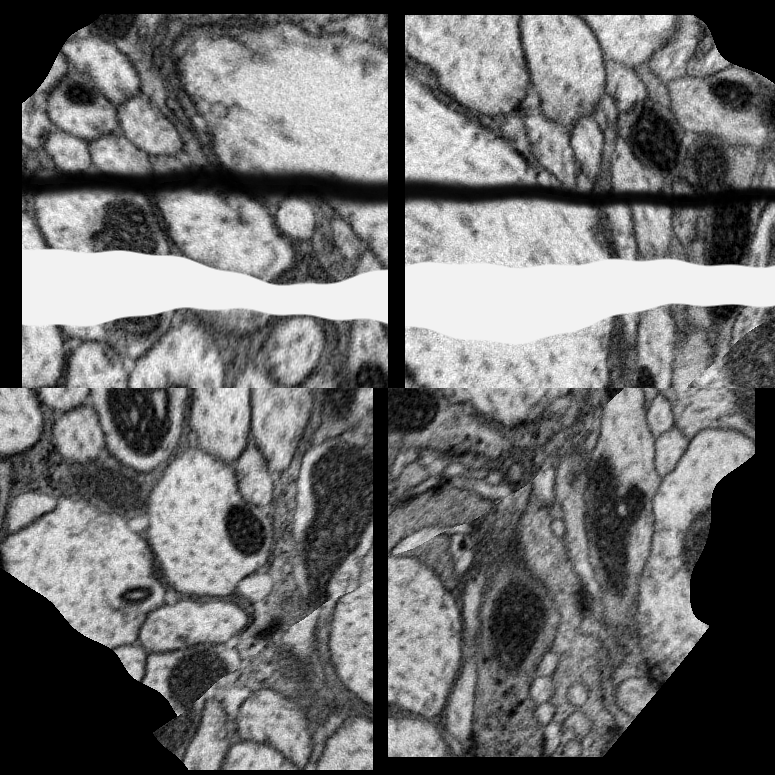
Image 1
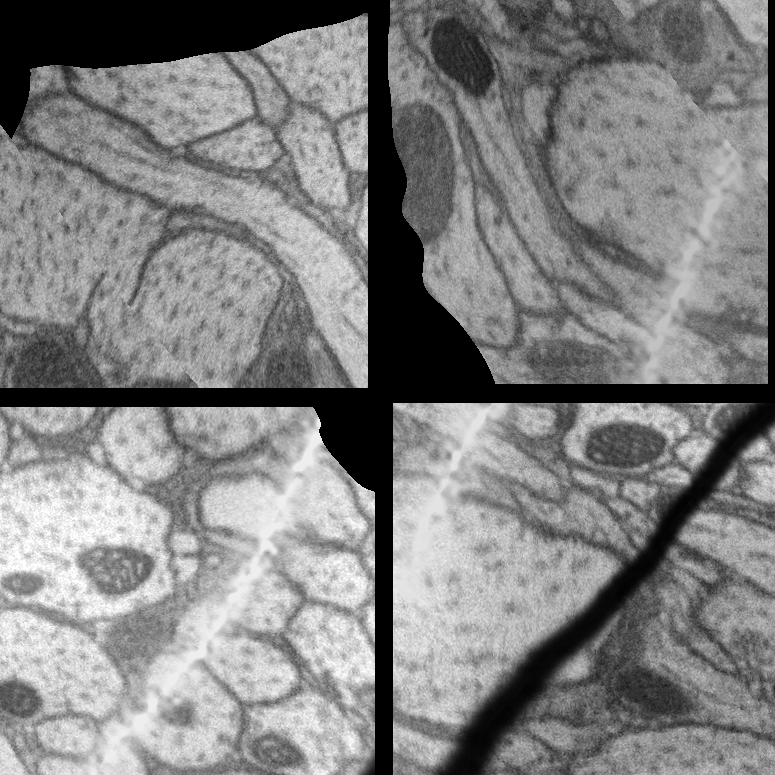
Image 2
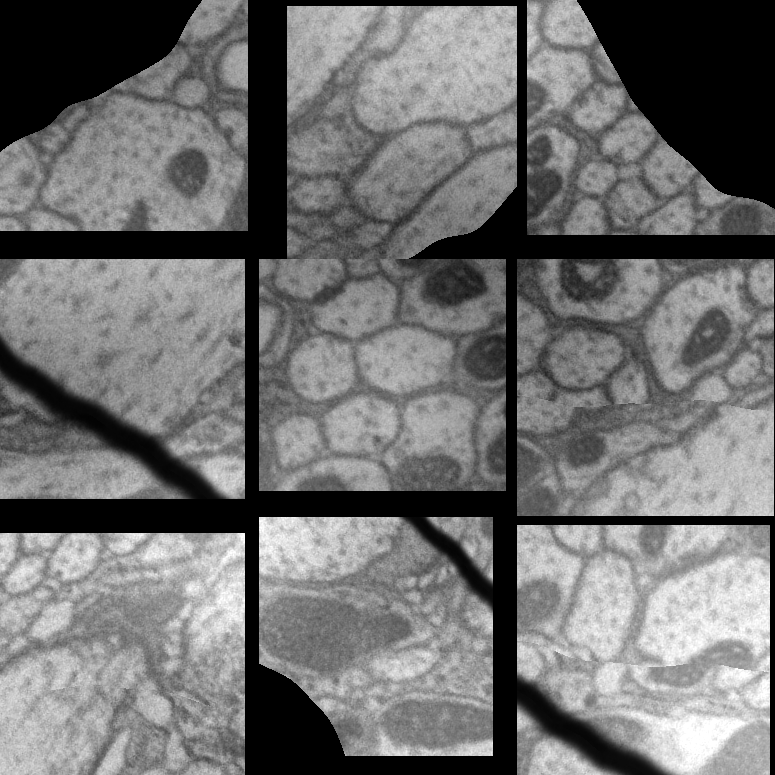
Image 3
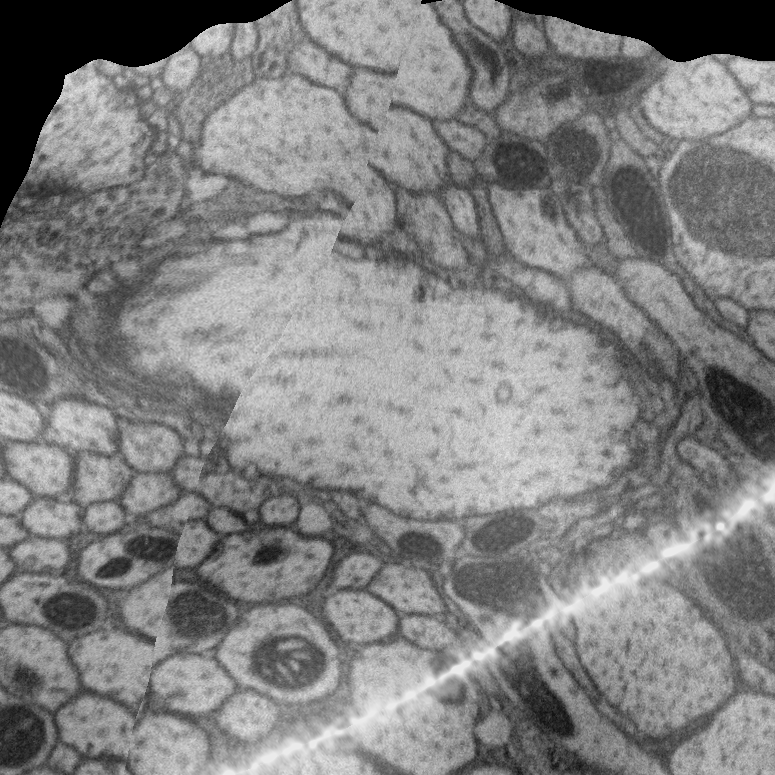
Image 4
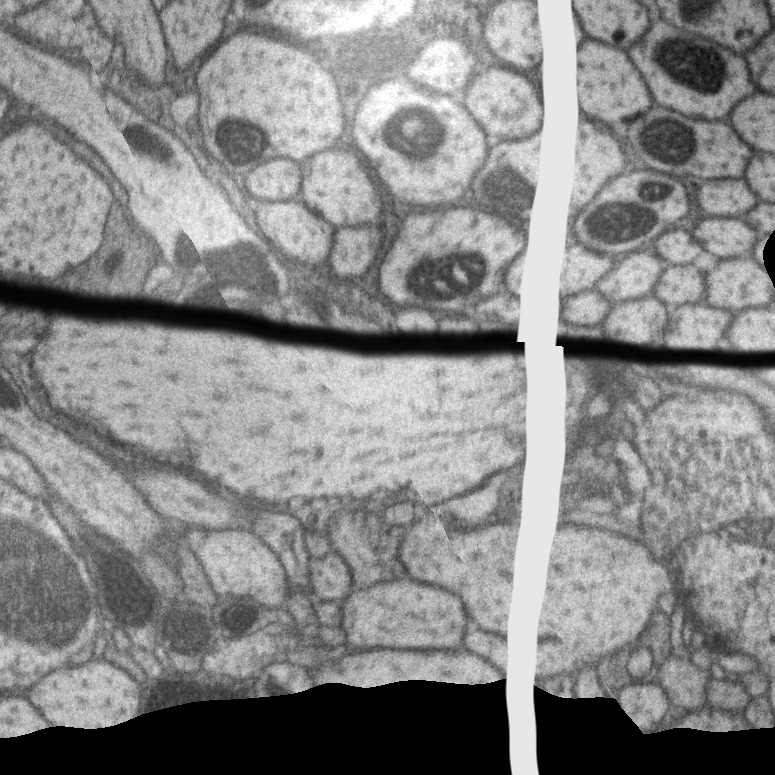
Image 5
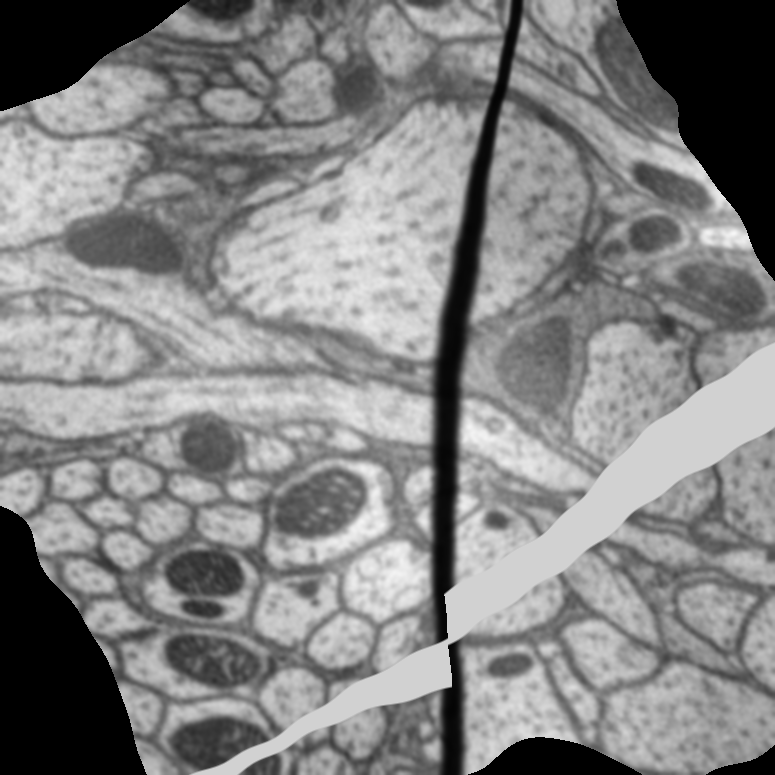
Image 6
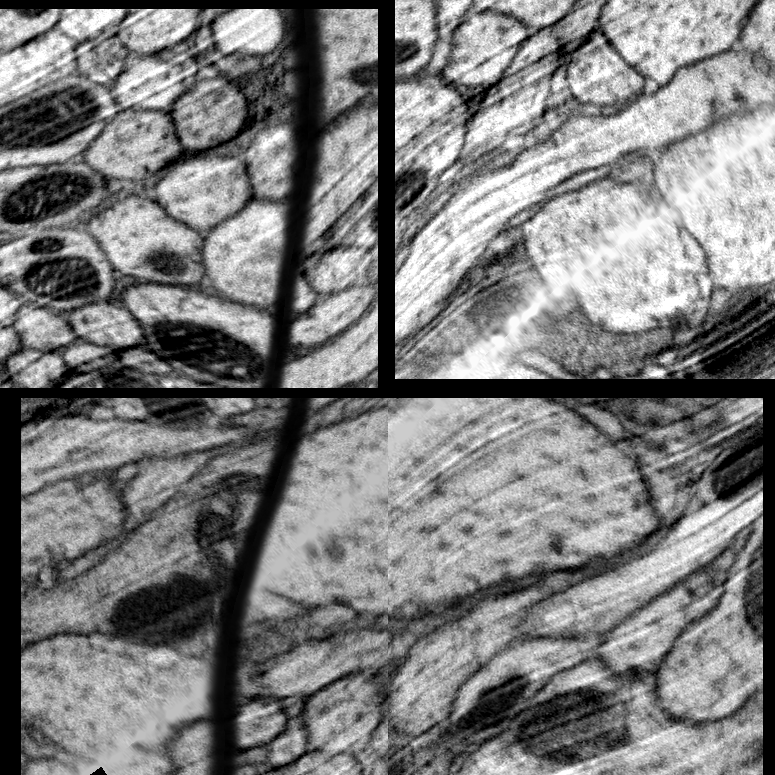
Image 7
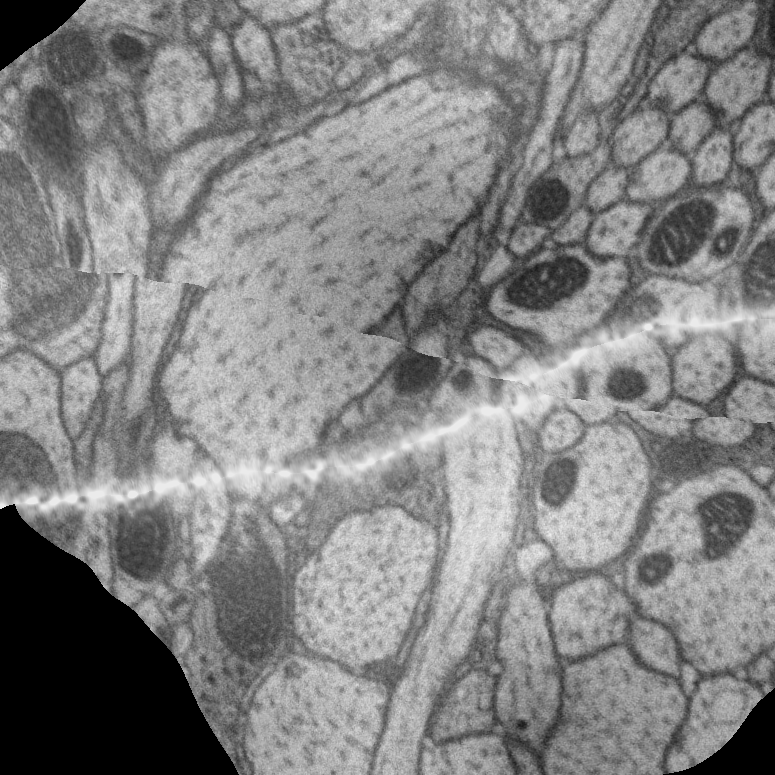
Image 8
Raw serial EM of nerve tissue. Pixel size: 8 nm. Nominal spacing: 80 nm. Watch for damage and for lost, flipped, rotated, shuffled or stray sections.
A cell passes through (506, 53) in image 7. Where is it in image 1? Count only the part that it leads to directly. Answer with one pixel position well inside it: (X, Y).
(184, 624)

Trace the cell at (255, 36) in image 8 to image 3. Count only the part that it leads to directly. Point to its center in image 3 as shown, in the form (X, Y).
(327, 195)

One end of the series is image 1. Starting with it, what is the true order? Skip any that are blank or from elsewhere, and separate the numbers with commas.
1, 4, 3, 5, 8, 2, 7, 6

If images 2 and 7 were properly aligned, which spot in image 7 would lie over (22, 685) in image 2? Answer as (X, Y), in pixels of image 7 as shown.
(401, 177)

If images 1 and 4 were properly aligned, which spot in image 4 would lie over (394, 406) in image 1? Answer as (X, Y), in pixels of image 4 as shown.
(499, 538)

